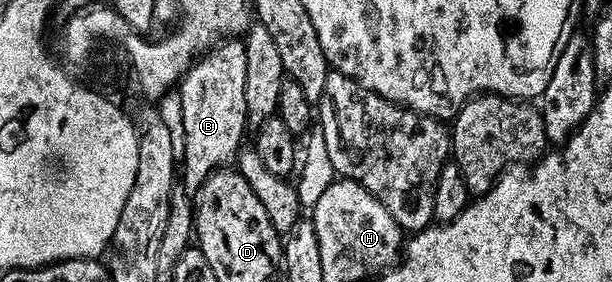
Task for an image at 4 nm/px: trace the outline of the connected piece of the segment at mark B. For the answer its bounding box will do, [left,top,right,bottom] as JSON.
[177,39,249,191]

